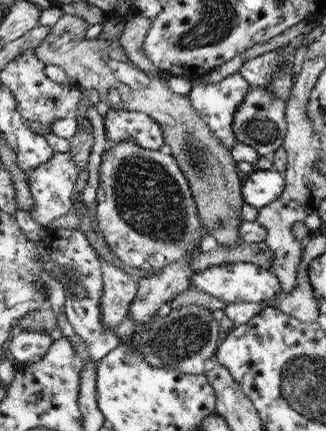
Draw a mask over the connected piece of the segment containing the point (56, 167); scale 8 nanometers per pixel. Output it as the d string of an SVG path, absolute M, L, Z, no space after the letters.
M55 153L48 162L32 168L28 172L28 186L34 199L34 208L29 216L38 222L42 227L52 224L54 220L66 215L72 210L71 195L72 188L78 180L78 166L70 153Z

